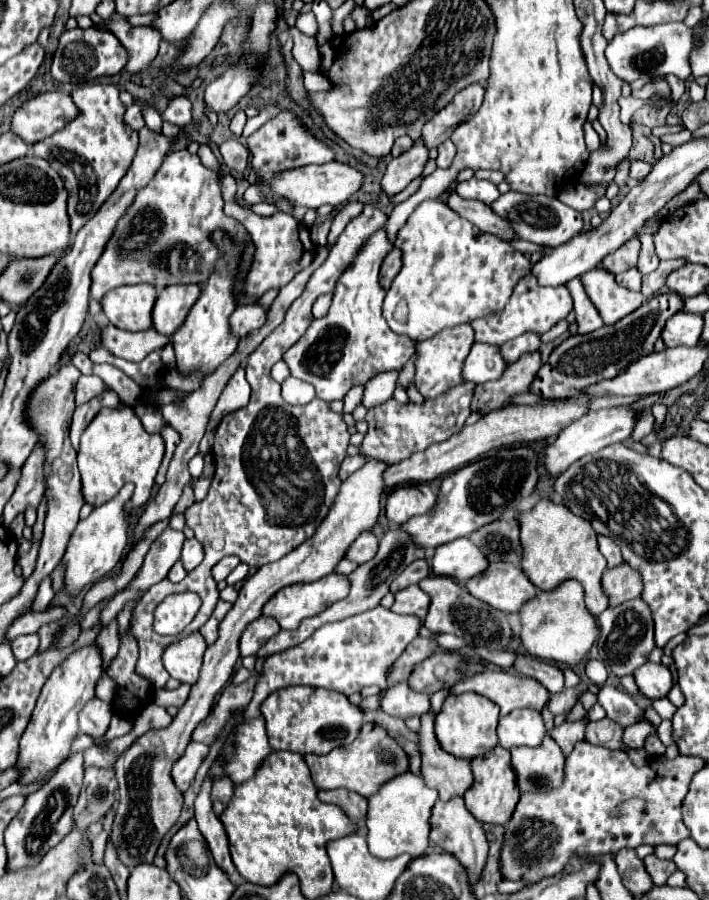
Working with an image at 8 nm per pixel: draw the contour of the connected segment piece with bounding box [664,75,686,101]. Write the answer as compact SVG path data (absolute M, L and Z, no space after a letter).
M664 75L664 81L668 83L668 87L670 87L670 91L672 91L672 97L678 101L678 99L682 97L682 93L686 91L684 81L680 81L676 75Z

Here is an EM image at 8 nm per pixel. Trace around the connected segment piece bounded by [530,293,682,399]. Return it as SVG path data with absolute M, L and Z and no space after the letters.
M664 293L648 299L646 303L640 305L640 309L632 311L616 325L602 325L600 329L596 329L596 333L588 333L588 335L580 335L580 333L570 335L550 353L550 359L540 367L530 387L532 393L546 399L572 397L574 393L580 393L584 387L592 383L620 375L632 361L652 353L664 323L680 309L682 309L680 295Z

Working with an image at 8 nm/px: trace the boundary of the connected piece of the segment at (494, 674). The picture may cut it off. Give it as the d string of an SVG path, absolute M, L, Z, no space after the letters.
M484 671L470 679L458 681L450 695L460 695L464 691L474 691L488 697L500 707L500 715L508 715L514 709L536 709L540 711L548 701L548 691L530 677L514 677L504 671Z

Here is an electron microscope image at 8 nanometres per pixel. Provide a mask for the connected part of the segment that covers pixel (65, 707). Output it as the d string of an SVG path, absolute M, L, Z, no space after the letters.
M90 645L72 653L62 665L58 665L52 671L52 675L44 683L44 689L36 701L32 719L20 739L20 753L14 765L20 773L18 777L20 785L30 785L34 781L46 779L68 755L70 745L80 733L78 713L82 705L96 695L94 687L100 675L102 675L102 659L100 659L100 649L96 645Z

